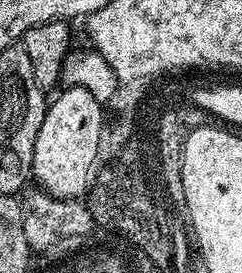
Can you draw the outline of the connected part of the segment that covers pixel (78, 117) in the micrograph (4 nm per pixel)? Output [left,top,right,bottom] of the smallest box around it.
[32,87,104,200]

